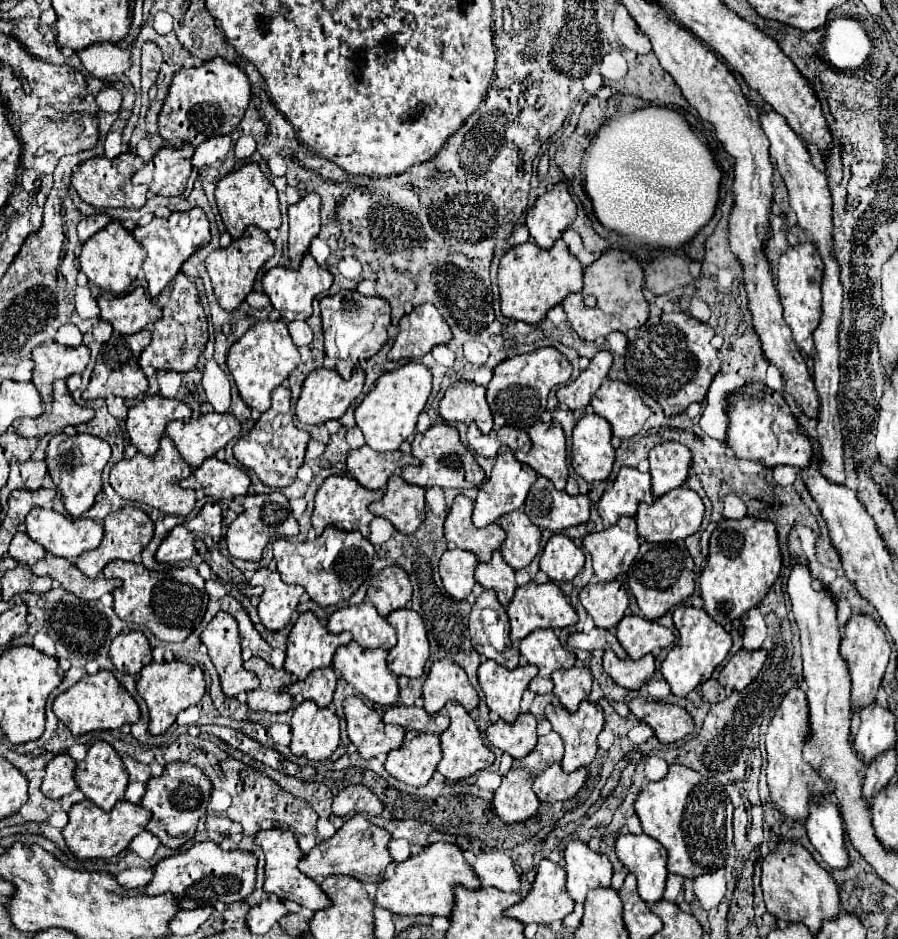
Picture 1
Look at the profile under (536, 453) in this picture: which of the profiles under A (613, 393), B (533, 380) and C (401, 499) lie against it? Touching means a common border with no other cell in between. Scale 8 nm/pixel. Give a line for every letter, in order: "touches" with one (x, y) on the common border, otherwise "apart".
A: apart
B: touches (533, 424)
C: apart

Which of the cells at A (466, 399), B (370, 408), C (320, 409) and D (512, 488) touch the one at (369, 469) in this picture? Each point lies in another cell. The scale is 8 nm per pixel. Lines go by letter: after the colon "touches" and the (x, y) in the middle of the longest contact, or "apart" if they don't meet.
A: apart
B: touches (372, 448)
C: apart
D: apart

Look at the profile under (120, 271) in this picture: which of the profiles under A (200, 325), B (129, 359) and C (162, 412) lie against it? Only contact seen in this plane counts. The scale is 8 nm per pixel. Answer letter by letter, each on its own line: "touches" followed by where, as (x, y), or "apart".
A: apart
B: apart
C: apart

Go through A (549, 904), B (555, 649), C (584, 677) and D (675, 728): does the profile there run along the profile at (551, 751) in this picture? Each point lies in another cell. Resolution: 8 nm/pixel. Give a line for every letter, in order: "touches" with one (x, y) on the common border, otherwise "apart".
A: apart
B: apart
C: apart
D: apart

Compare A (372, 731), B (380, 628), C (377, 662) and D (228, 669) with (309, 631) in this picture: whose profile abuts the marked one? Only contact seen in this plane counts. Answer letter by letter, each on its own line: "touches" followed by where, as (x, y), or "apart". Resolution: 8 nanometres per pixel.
A: apart
B: touches (338, 633)
C: touches (337, 648)
D: apart

